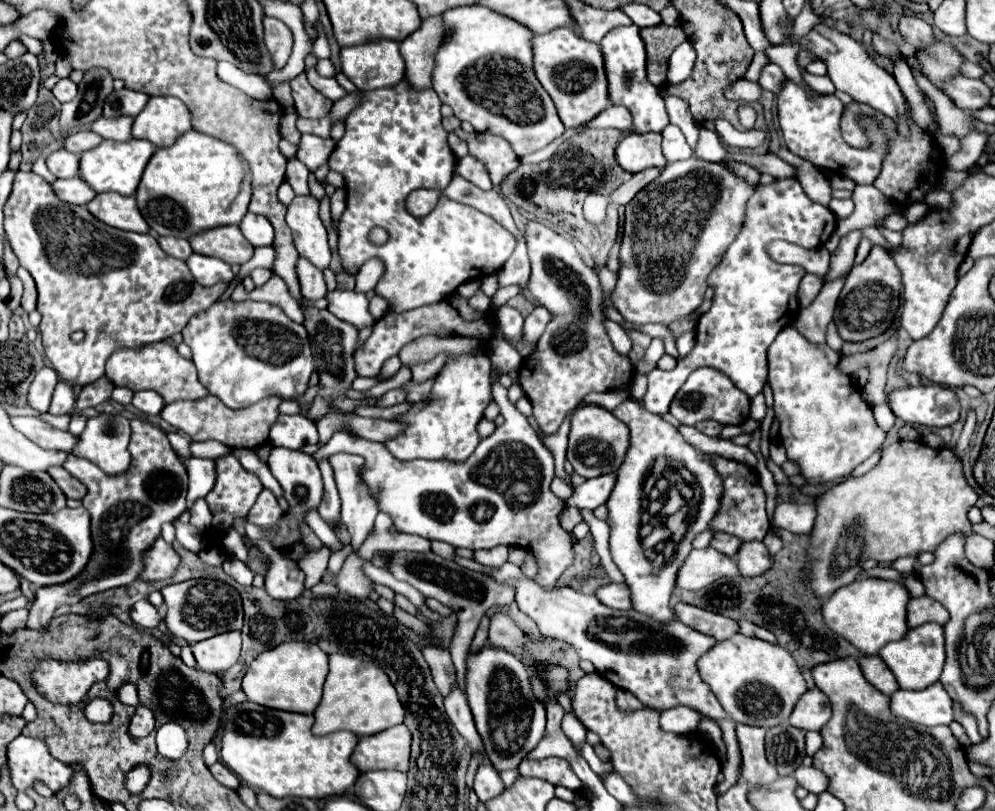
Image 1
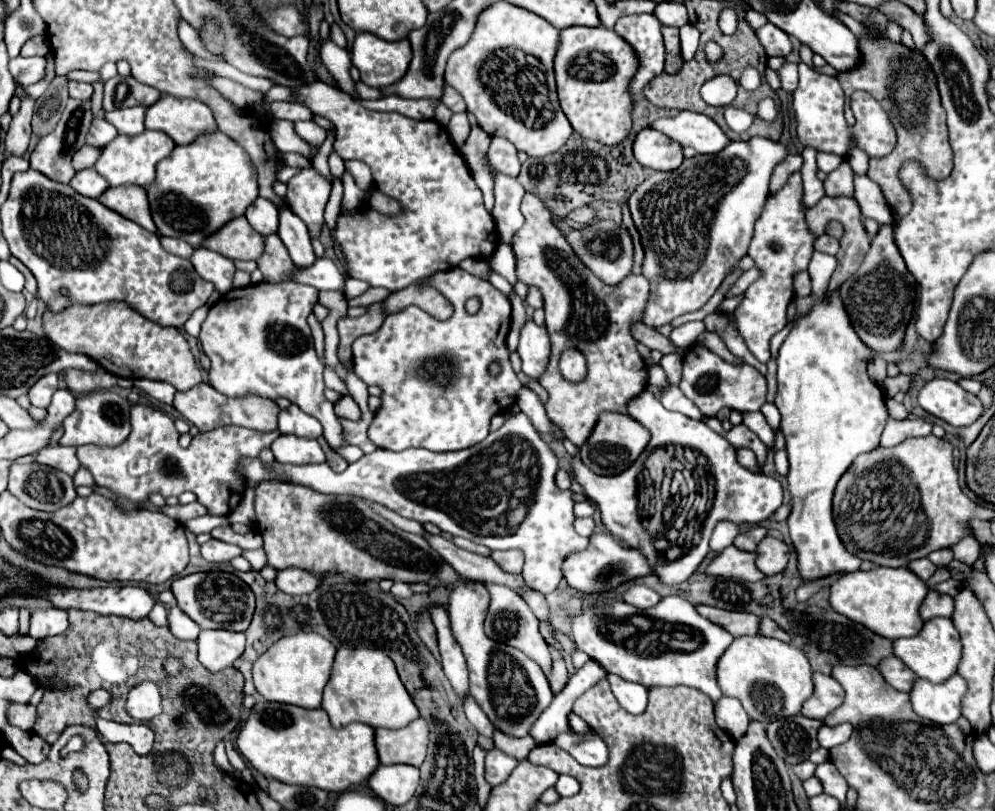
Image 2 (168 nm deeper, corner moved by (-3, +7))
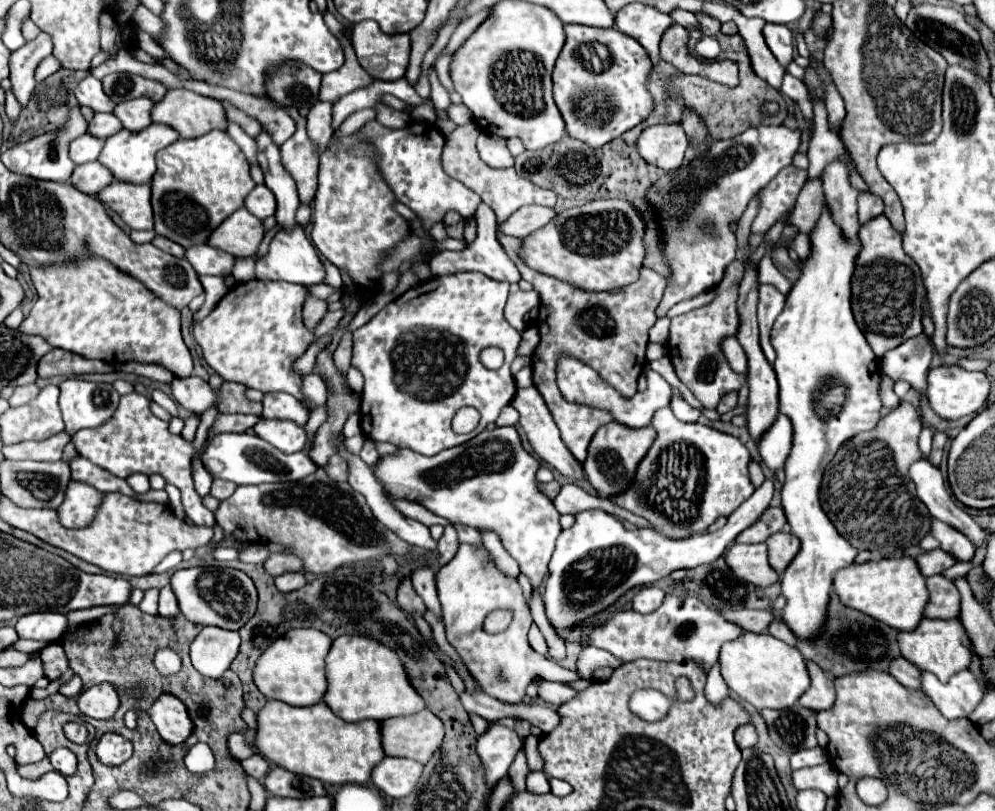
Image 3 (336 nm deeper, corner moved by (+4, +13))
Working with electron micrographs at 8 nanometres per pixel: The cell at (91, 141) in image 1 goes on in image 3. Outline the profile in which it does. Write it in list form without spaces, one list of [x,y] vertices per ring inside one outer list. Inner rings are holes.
[[[95,113],[93,119],[89,121],[89,133],[99,139],[107,139],[121,129],[123,129],[123,125],[113,113]]]

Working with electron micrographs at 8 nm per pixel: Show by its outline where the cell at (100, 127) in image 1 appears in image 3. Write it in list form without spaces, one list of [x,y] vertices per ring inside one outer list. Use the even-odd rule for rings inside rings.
[[[147,97],[123,101],[113,109],[113,115],[123,123],[125,129],[129,131],[141,131],[151,125],[151,107],[153,101]]]

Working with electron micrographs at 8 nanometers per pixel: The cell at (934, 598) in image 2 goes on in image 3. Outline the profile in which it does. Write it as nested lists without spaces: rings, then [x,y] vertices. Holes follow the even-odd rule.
[[[941,575],[927,577],[929,601],[923,611],[929,619],[953,619],[959,615],[959,591],[953,581],[947,581]]]

